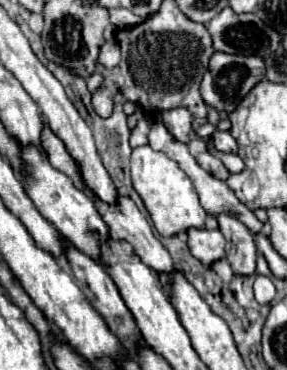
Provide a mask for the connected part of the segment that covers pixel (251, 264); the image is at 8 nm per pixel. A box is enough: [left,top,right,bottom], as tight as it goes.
[217,214,257,276]

